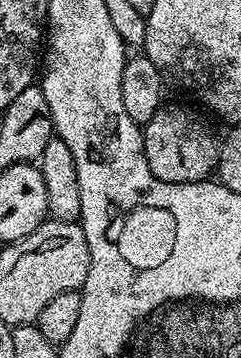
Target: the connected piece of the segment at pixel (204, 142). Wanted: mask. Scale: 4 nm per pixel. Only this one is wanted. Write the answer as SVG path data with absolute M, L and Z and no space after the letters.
M163 106L142 128L144 154L156 178L173 184L187 184L207 179L218 166L219 141L197 120L182 108Z

